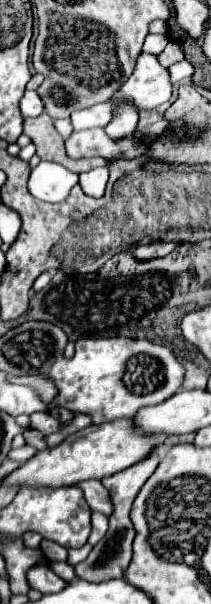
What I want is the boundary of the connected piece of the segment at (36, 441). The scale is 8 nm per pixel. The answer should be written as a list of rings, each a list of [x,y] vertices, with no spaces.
[[[35,429],[25,431],[25,433],[23,433],[23,437],[25,437],[27,445],[33,445],[35,449],[45,449],[45,447],[47,447],[47,445],[43,443],[43,433],[39,433],[39,431],[35,431]]]

